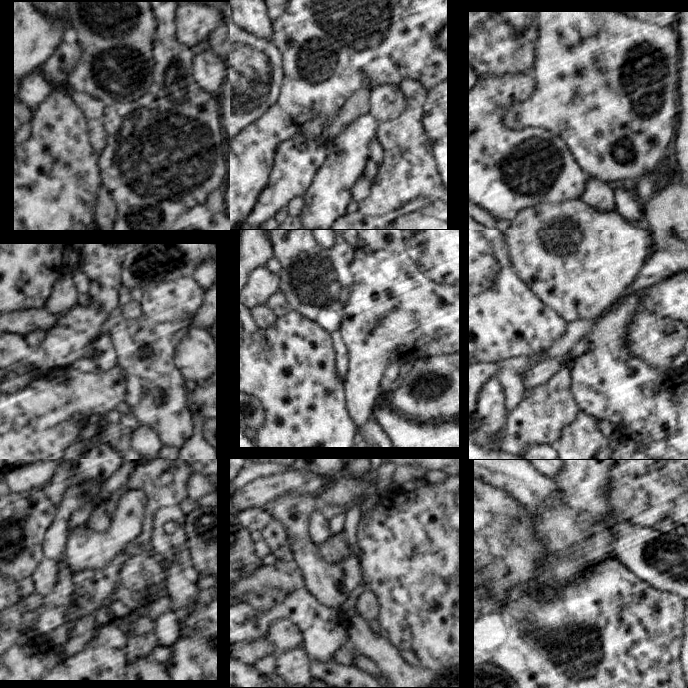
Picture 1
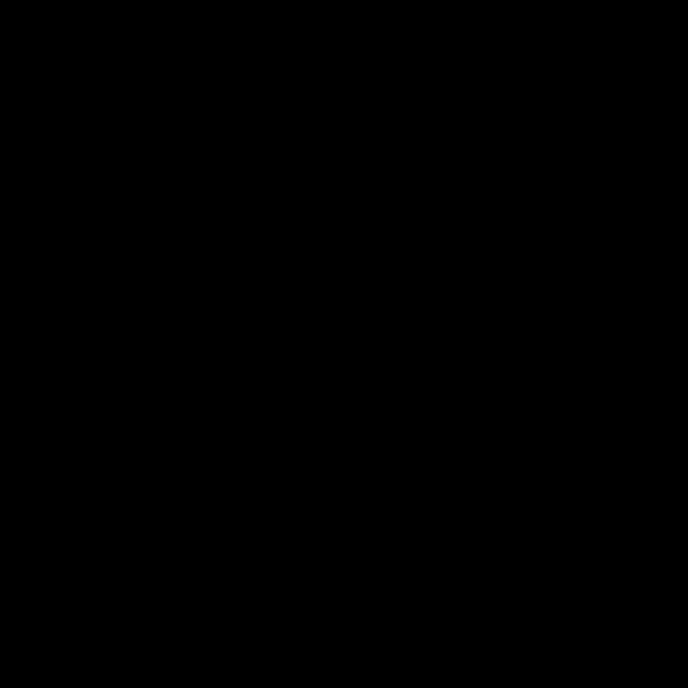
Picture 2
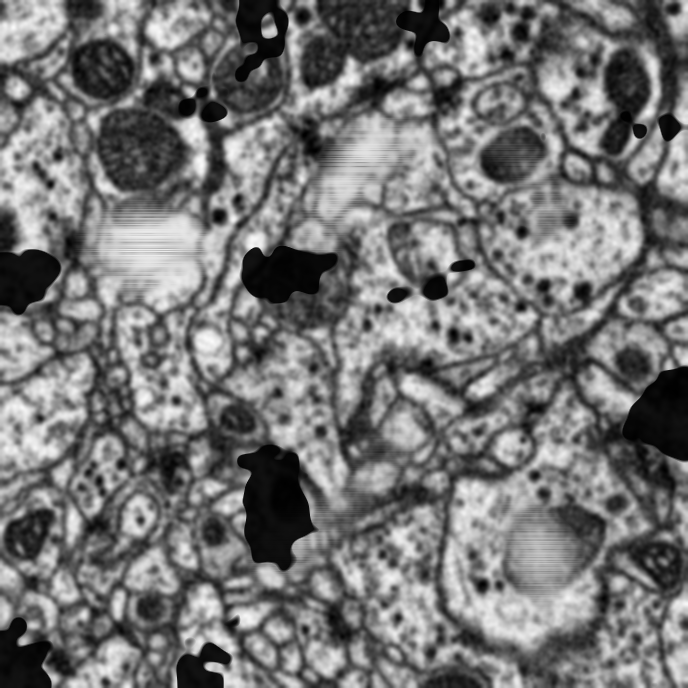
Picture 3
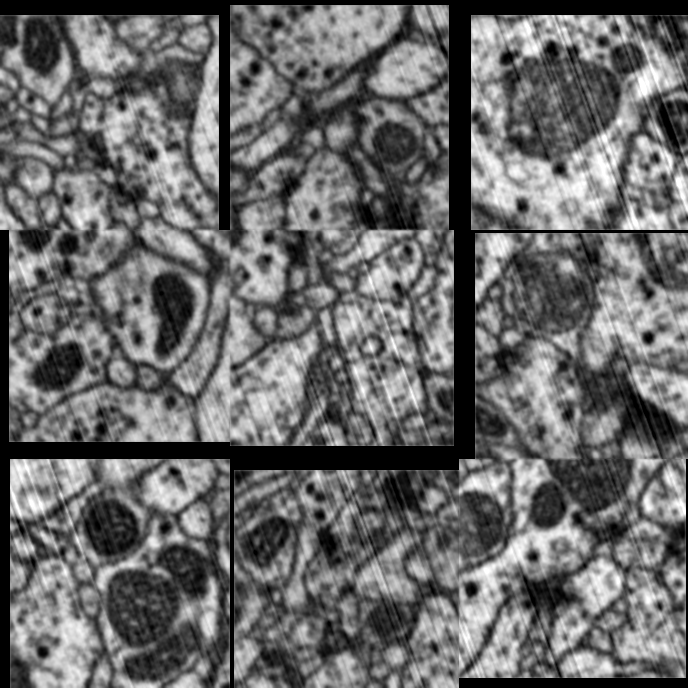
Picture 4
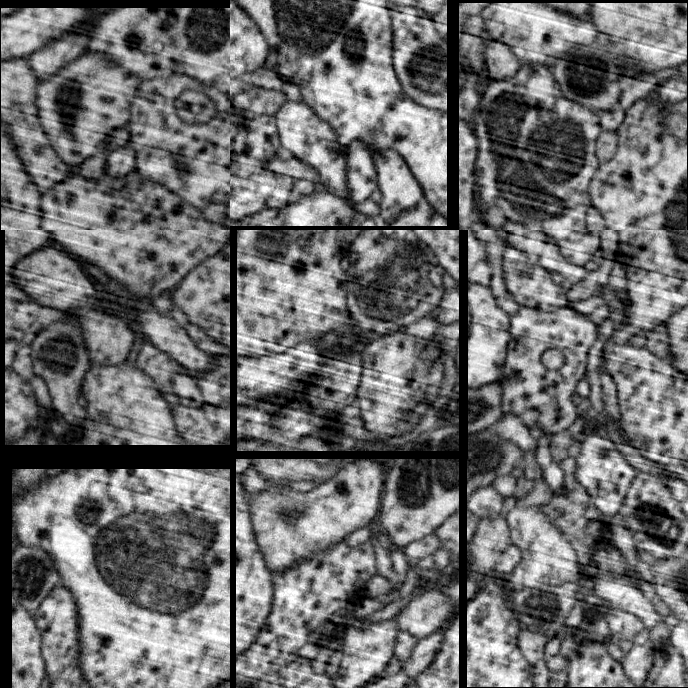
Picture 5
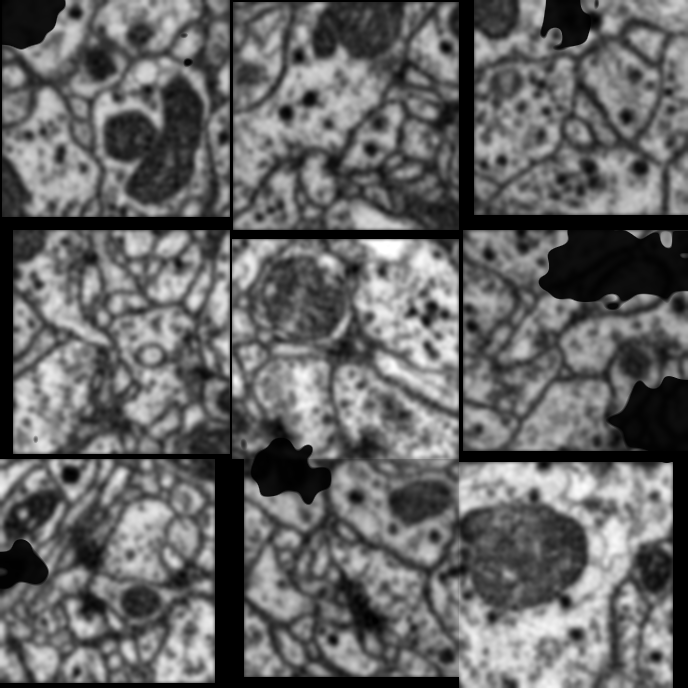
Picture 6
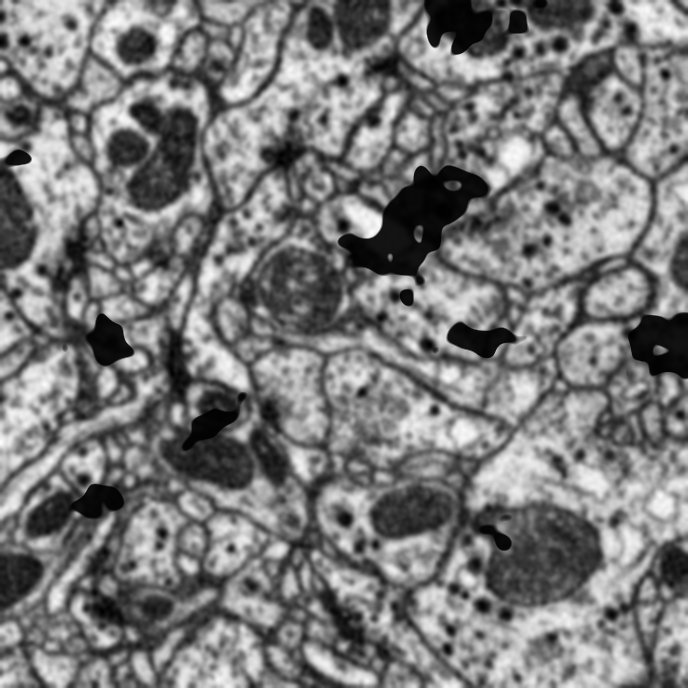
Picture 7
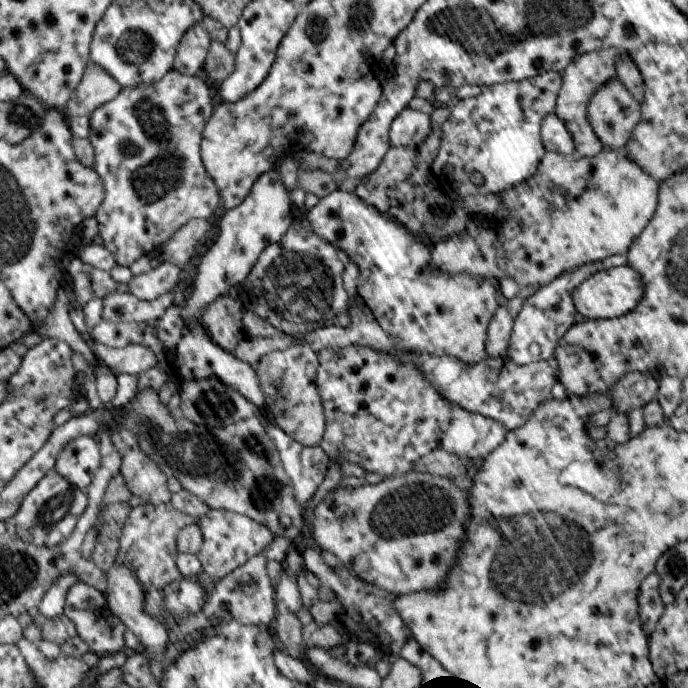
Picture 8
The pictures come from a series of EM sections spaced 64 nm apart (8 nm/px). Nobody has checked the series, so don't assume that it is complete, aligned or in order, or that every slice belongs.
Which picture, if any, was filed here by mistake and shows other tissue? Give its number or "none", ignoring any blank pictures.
none

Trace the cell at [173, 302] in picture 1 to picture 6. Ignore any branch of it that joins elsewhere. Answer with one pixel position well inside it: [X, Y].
[173, 283]

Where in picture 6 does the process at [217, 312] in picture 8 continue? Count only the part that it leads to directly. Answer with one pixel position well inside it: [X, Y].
[239, 325]

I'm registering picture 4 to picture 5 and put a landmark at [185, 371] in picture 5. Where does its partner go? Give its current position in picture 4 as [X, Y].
[267, 160]

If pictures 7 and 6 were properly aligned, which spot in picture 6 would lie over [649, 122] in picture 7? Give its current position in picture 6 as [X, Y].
[664, 107]

